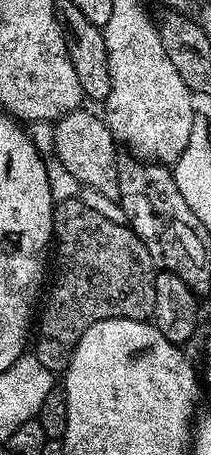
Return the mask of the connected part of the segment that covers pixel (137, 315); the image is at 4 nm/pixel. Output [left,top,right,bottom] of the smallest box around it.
[32,197,156,373]

